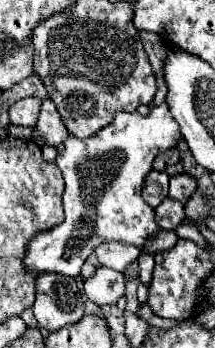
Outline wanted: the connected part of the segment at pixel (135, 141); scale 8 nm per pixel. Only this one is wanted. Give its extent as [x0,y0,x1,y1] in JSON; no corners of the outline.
[23,104,179,276]

